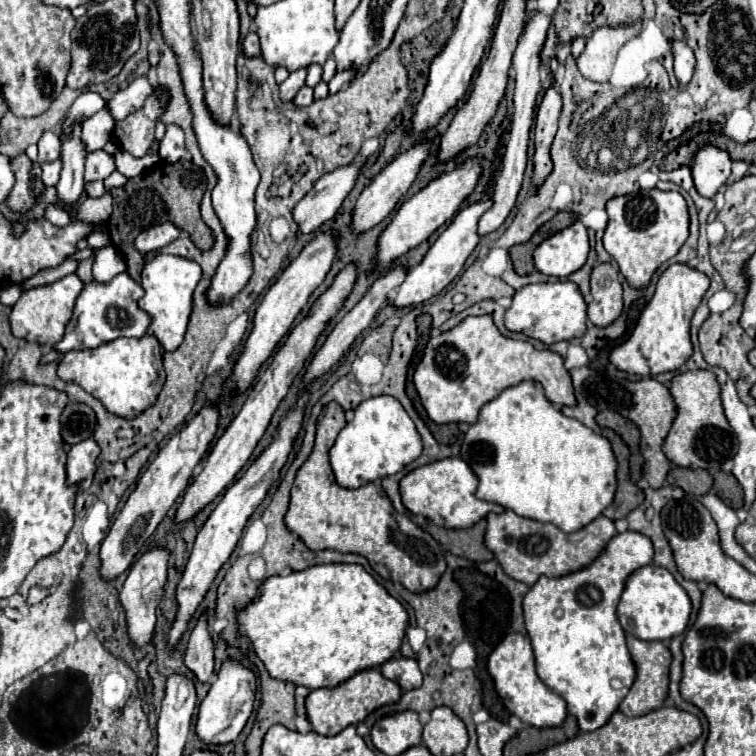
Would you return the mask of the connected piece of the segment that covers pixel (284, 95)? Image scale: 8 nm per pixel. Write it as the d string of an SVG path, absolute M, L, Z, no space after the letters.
M300 68L296 72L292 72L282 84L280 84L280 98L282 100L292 100L296 96L296 92L304 86L306 80L306 68Z

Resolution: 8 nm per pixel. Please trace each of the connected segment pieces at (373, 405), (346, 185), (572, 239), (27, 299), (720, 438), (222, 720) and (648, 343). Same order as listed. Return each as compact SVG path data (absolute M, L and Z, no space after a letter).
M374 396L354 408L354 418L340 430L334 446L330 448L330 464L336 482L344 488L358 488L366 482L392 476L406 464L416 460L422 452L422 440L414 428L412 418L402 404L392 396Z
M340 166L330 174L324 174L314 188L296 204L292 216L294 222L298 224L300 234L312 234L316 232L326 220L330 220L348 192L352 190L356 176L358 176L356 166Z
M574 222L568 228L546 238L534 250L534 266L538 272L564 278L576 272L588 258L588 232L582 222Z
M68 274L66 278L56 280L50 286L24 290L20 300L16 302L16 306L12 306L12 312L10 312L12 334L16 338L24 338L28 342L54 346L64 336L64 328L72 316L72 308L74 308L74 302L76 302L82 286L84 284L80 282L80 278L76 274Z
M688 370L676 374L670 382L670 394L674 398L678 414L662 444L666 458L676 466L704 468L710 472L718 470L726 460L734 458L734 454L738 452L738 440L730 424L726 422L716 376L710 370Z
M224 662L222 670L216 676L216 682L212 684L210 692L200 704L198 722L196 722L196 734L204 744L228 744L238 738L242 728L246 726L246 720L252 712L256 696L256 678L254 674L240 666L238 662Z
M688 264L668 266L656 284L654 296L642 308L632 334L628 336L626 342L610 350L608 360L618 370L640 376L656 376L660 372L678 370L692 356L690 320L708 286L710 286L708 276L698 272L696 268L690 268Z

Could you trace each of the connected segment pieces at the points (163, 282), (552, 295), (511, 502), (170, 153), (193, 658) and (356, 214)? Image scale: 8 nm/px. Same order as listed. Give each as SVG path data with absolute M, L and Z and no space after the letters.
M156 254L146 262L142 270L140 284L146 294L138 302L138 306L150 314L148 332L154 334L166 350L176 350L184 340L188 318L192 312L192 292L200 280L200 274L202 270L196 262L180 256L170 256L170 254Z
M570 280L528 284L514 294L512 306L504 314L504 322L510 332L524 332L526 336L542 340L544 344L570 340L586 332L586 302L580 288Z
M524 380L510 386L482 406L478 422L470 424L464 434L460 458L470 464L472 472L480 480L476 492L480 500L500 504L530 520L550 522L564 532L576 532L590 524L612 502L616 492L616 458L610 442L604 436L594 434L582 422L564 416L544 396L542 386L534 380Z
M178 124L166 126L166 134L160 140L160 158L168 164L174 164L182 158L184 154L184 132L178 128Z
M202 616L190 634L184 664L196 674L198 682L210 682L214 674L214 644L206 630L206 618Z
M422 140L418 142L414 148L406 150L404 154L400 154L392 164L388 164L374 180L368 188L364 188L364 192L360 194L360 198L356 200L356 206L352 210L352 222L350 222L350 228L354 234L364 234L366 230L374 228L376 224L380 224L384 218L388 218L388 214L396 208L398 200L406 194L406 190L410 188L410 184L414 182L418 170L420 170L420 164L426 160L428 156L428 140Z

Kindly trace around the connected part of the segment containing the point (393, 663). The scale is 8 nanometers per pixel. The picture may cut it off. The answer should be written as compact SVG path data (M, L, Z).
M394 656L390 660L386 660L382 666L380 666L380 672L394 680L396 684L400 684L400 688L406 692L406 690L412 690L412 688L418 688L422 684L422 674L420 674L420 668L418 668L418 662L414 658L404 658L404 656Z

